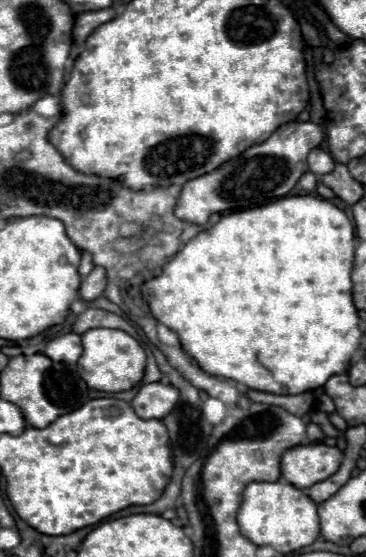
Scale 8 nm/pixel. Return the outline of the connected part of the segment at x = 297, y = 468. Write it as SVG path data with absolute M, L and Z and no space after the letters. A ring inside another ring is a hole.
M324 442L294 446L282 456L282 478L296 488L310 488L312 484L332 476L344 460L338 448L326 446Z

